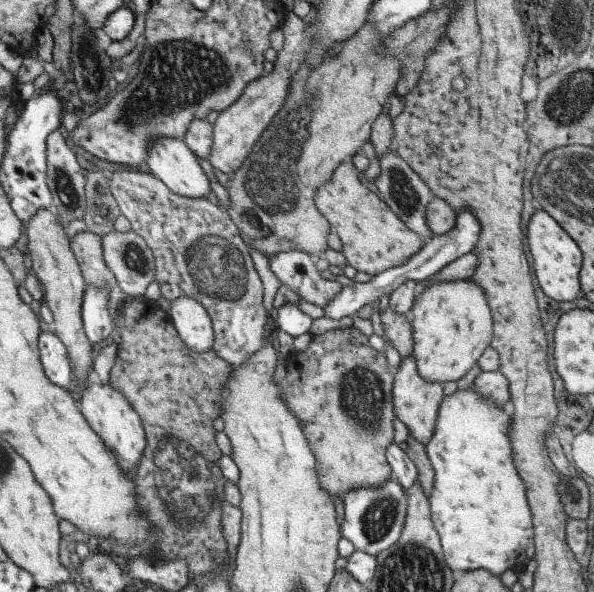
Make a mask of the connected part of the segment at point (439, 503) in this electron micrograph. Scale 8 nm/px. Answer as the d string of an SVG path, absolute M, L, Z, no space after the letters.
M473 386L467 387L467 389L457 390L454 394L445 396L441 404L435 435L426 445L427 455L429 455L429 459L436 471L434 488L429 496L432 502L432 520L435 522L436 528L440 533L441 541L443 541L443 549L447 553L445 557L449 567L452 567L453 570L461 569L467 572L476 569L486 569L499 576L501 573L505 573L507 569L518 570L519 567L523 567L533 557L534 533L533 525L531 525L531 512L527 503L525 484L521 479L521 474L514 460L512 437L510 436L512 421L513 414L510 408L503 409L485 398L481 399L481 395L477 393L477 389Z

